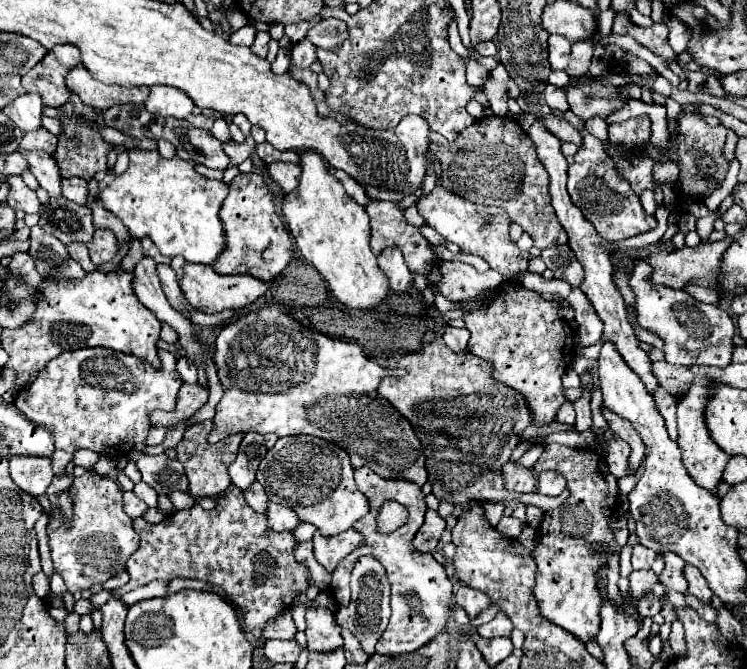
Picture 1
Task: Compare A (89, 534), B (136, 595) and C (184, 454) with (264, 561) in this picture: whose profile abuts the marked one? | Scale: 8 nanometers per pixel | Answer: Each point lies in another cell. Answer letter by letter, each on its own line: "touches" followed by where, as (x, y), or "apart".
A: touches (138, 543)
B: touches (144, 584)
C: touches (224, 491)

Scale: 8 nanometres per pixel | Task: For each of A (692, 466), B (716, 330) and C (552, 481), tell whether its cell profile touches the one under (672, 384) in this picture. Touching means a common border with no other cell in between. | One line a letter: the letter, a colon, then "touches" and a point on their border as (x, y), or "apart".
A: touches (691, 384)
B: touches (674, 363)
C: apart

